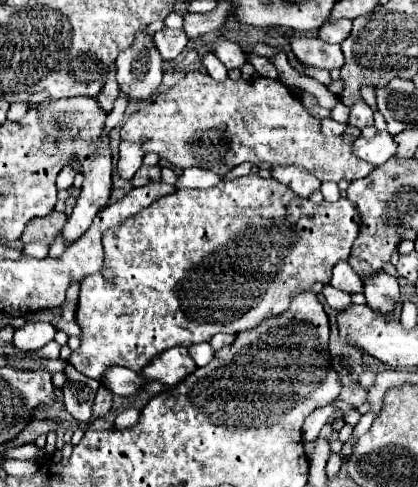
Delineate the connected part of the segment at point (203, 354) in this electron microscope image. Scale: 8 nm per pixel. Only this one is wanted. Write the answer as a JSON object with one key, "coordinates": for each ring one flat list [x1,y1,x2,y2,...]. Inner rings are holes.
{"coordinates":[[200,343,194,347,188,347,188,351,190,351,190,355,198,367,204,367,206,363,210,363,210,359,214,359,214,353,216,353,210,343]]}

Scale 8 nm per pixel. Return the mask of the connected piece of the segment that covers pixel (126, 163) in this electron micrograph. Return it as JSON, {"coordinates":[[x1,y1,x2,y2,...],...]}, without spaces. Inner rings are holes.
{"coordinates":[[120,143,120,159,118,159,118,175,122,179,132,179,134,173,142,167,144,153,138,143]]}

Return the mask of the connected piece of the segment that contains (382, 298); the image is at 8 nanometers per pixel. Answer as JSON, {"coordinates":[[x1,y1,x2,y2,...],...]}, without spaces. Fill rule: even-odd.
{"coordinates":[[378,271,378,275,374,275,374,279,370,279,370,283,364,283,364,295,366,295,370,309,388,315,400,301,398,281,396,281,396,277,388,275,384,271]]}

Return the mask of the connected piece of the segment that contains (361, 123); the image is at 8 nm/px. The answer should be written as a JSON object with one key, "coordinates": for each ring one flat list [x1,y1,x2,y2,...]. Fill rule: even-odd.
{"coordinates":[[360,99,358,103,354,103,354,107,350,107,350,117,348,117,348,125,350,127,358,127,358,129,364,129,368,125,372,125,374,119,372,119,372,109]]}

